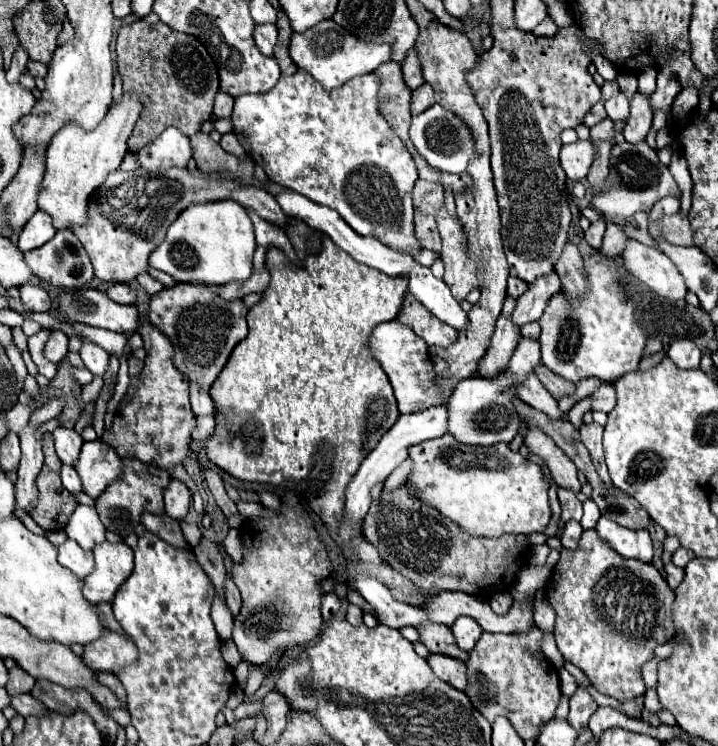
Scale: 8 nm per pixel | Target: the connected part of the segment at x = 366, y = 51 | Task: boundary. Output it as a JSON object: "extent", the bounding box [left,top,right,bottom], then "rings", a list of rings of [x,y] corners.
{"extent":[290,19,392,89],"rings":[[[330,19],[318,23],[306,33],[294,33],[290,41],[290,57],[300,69],[306,69],[316,81],[320,81],[324,89],[336,89],[352,77],[374,73],[382,63],[388,63],[392,59],[392,47],[386,43],[366,43]]]}

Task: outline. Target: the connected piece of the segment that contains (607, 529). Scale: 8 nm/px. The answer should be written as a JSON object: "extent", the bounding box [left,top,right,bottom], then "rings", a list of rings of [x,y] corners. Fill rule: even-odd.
{"extent":[596,517,652,561],"rings":[[[600,517],[598,525],[596,525],[596,533],[618,555],[622,555],[626,559],[652,561],[652,539],[650,539],[648,531],[632,531],[606,517]]]}

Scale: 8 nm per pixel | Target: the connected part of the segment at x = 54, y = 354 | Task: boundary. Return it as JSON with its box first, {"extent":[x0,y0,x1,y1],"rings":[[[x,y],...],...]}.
{"extent":[44,331,68,363],"rings":[[[52,331],[44,346],[44,356],[54,363],[62,361],[68,353],[68,342],[68,337],[62,331]]]}

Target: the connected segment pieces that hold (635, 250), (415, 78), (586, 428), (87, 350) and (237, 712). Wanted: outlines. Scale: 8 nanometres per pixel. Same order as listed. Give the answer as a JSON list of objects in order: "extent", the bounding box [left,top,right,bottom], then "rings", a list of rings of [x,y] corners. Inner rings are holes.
[{"extent":[622,239,688,301],"rings":[[[630,239],[626,243],[626,249],[622,251],[622,257],[626,261],[626,269],[630,269],[630,273],[642,283],[646,283],[654,293],[674,301],[686,297],[688,287],[684,283],[682,273],[658,249],[650,249]]]},{"extent":[402,47,424,89],"rings":[[[414,47],[408,51],[408,57],[404,59],[402,71],[404,71],[404,81],[410,85],[410,89],[418,89],[424,83],[422,65],[420,65],[420,59],[418,59],[418,53]]]},{"extent":[580,423,612,485],"rings":[[[598,423],[582,425],[582,427],[580,427],[580,437],[582,437],[584,447],[590,451],[590,457],[592,457],[592,461],[594,461],[594,467],[598,469],[600,479],[602,479],[606,485],[612,485],[610,475],[608,475],[608,469],[606,469],[606,463],[604,463],[604,449],[602,449],[602,425],[598,425]]]},{"extent":[80,343,108,375],"rings":[[[84,343],[80,349],[80,357],[84,361],[84,365],[94,373],[94,375],[104,375],[104,371],[108,369],[108,353],[92,343]]]},{"extent":[234,701,262,721],"rings":[[[258,701],[258,703],[242,703],[242,705],[238,705],[236,709],[234,709],[234,717],[240,721],[240,719],[246,719],[246,717],[254,717],[258,711],[260,711],[260,707],[262,707],[262,703]]]}]

